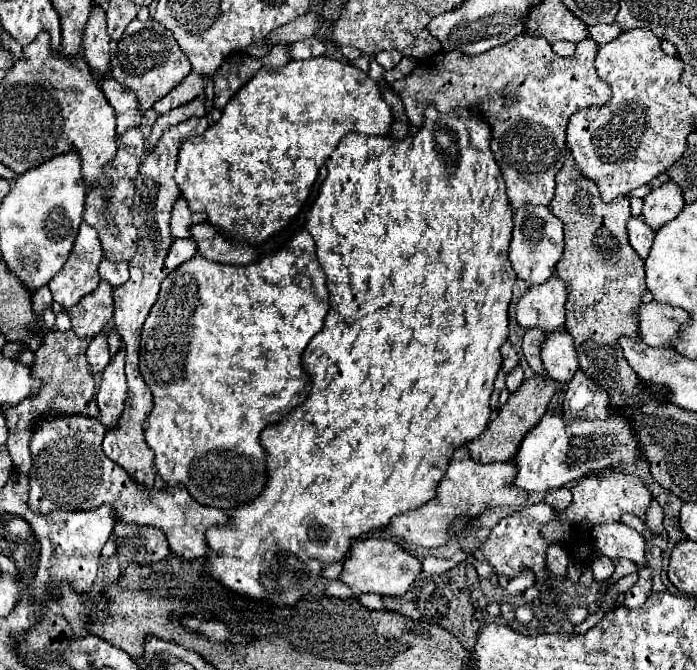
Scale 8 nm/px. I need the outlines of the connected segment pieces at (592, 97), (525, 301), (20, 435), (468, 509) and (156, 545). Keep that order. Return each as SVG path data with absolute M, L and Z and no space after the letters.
M520 33L512 41L492 47L480 55L466 55L462 51L440 51L432 57L420 59L410 75L392 83L392 89L402 97L406 115L414 127L422 127L424 111L428 105L434 105L440 113L450 113L454 109L478 109L482 119L490 125L492 139L490 149L494 153L496 163L502 169L502 177L506 181L508 201L514 209L524 205L544 205L548 207L554 197L554 177L564 163L566 149L566 125L568 119L584 109L584 107L600 107L610 99L610 89L600 81L594 69L598 45L584 39L578 43L578 51L564 59L556 57L550 49L550 43L544 37L532 37L528 33Z
M558 277L544 285L530 287L516 303L516 321L528 331L538 327L544 333L552 333L564 325L566 289Z
M50 331L42 337L42 345L36 351L36 361L32 367L32 375L38 377L42 381L42 389L38 391L36 397L28 397L24 399L20 405L16 407L8 407L6 413L6 421L8 421L8 429L10 429L10 437L8 437L8 451L12 455L14 467L22 473L28 475L30 471L30 437L32 437L32 427L36 421L48 417L48 415L72 415L72 413L80 413L88 401L94 397L96 393L96 383L92 373L88 373L88 361L86 361L86 349L88 349L88 339L80 339L76 337L74 331Z
M466 445L458 447L450 465L448 465L448 473L444 477L444 481L438 487L438 497L434 497L432 501L428 501L426 505L422 505L420 509L402 513L400 517L392 519L392 523L388 525L390 531L404 539L406 543L414 543L420 547L442 547L450 541L450 527L454 519L478 519L482 513L486 513L488 509L498 509L498 507L506 507L506 509L520 509L526 505L528 501L528 493L518 489L514 485L516 479L516 465L514 461L498 461L498 463L476 463L470 457L470 451L466 449Z
M116 523L114 537L118 543L116 555L120 561L120 571L124 571L130 563L146 565L154 563L156 559L164 559L170 553L166 535L158 527Z

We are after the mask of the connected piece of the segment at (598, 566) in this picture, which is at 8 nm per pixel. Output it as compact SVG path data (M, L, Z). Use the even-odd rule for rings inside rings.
M602 555L591 563L591 569L595 580L605 581L613 574L614 564L611 559Z

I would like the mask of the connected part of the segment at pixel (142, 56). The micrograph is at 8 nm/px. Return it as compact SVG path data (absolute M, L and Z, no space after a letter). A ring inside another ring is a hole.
M134 19L120 39L112 41L110 57L112 57L112 77L120 85L138 93L142 111L148 111L158 99L170 93L170 89L174 89L192 69L188 65L188 57L180 53L180 47L176 45L172 33L168 33L160 23L152 19L148 19L146 23Z

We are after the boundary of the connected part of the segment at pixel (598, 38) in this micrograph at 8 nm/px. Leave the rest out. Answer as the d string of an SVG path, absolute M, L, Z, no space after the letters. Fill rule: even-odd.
M612 23L612 25L590 25L588 27L588 37L592 41L596 41L598 45L614 41L616 37L620 37L620 33L622 33L622 27L618 23Z

